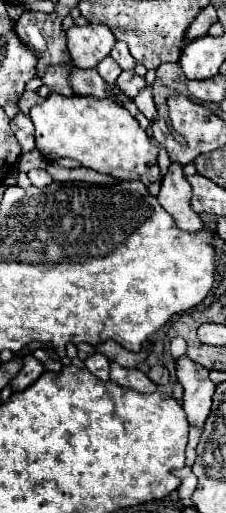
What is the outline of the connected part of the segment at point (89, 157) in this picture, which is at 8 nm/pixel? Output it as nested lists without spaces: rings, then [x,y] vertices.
[[[49,94],[45,102],[31,108],[29,116],[35,126],[35,148],[47,162],[75,158],[85,168],[115,176],[119,180],[135,178],[145,184],[159,180],[157,146],[151,144],[149,136],[137,124],[137,120],[123,106],[109,98],[65,98],[59,94]]]

